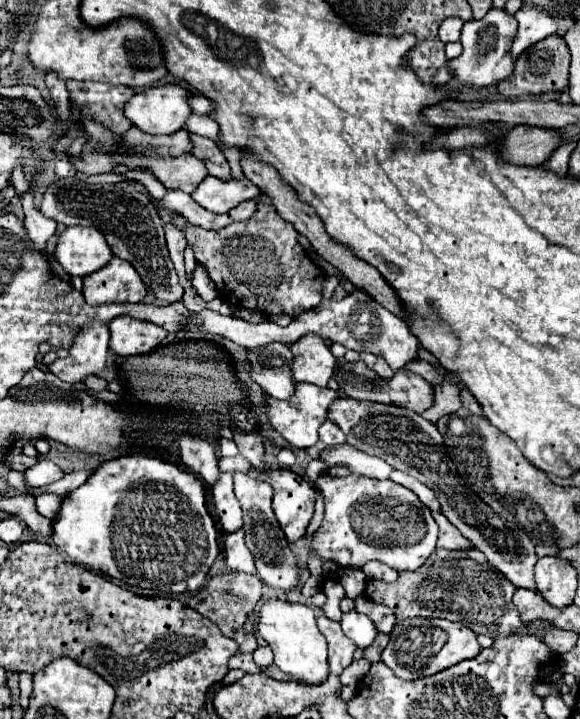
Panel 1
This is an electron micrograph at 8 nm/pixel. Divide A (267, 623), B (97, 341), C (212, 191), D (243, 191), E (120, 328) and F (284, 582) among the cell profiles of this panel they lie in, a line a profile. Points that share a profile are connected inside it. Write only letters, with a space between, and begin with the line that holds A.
A
B
C D
E
F

